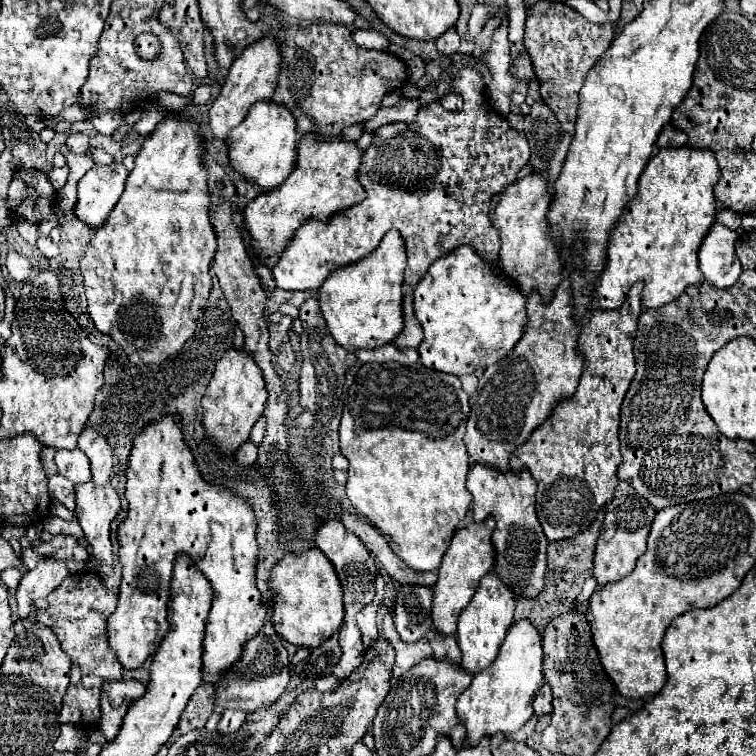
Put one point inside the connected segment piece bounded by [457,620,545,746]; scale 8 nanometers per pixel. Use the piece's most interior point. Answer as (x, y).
(499, 699)

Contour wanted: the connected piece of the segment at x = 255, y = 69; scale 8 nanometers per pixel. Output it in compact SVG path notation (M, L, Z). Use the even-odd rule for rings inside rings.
M261 38L259 42L247 46L243 50L243 54L233 62L225 84L221 86L219 96L213 100L211 110L209 110L209 126L211 132L227 142L229 132L241 124L249 112L249 108L257 102L257 100L269 100L273 90L277 88L277 76L279 76L279 62L281 62L281 52L277 48L277 42L273 38Z

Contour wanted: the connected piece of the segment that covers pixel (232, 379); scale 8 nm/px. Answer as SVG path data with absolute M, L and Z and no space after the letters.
M229 348L229 352L225 352L225 356L217 362L213 378L203 396L203 426L207 436L223 454L233 454L249 438L253 424L265 410L265 402L267 390L259 364L255 364L255 360L245 354L243 348Z

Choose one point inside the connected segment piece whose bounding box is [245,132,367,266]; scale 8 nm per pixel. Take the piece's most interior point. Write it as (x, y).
(325, 179)

